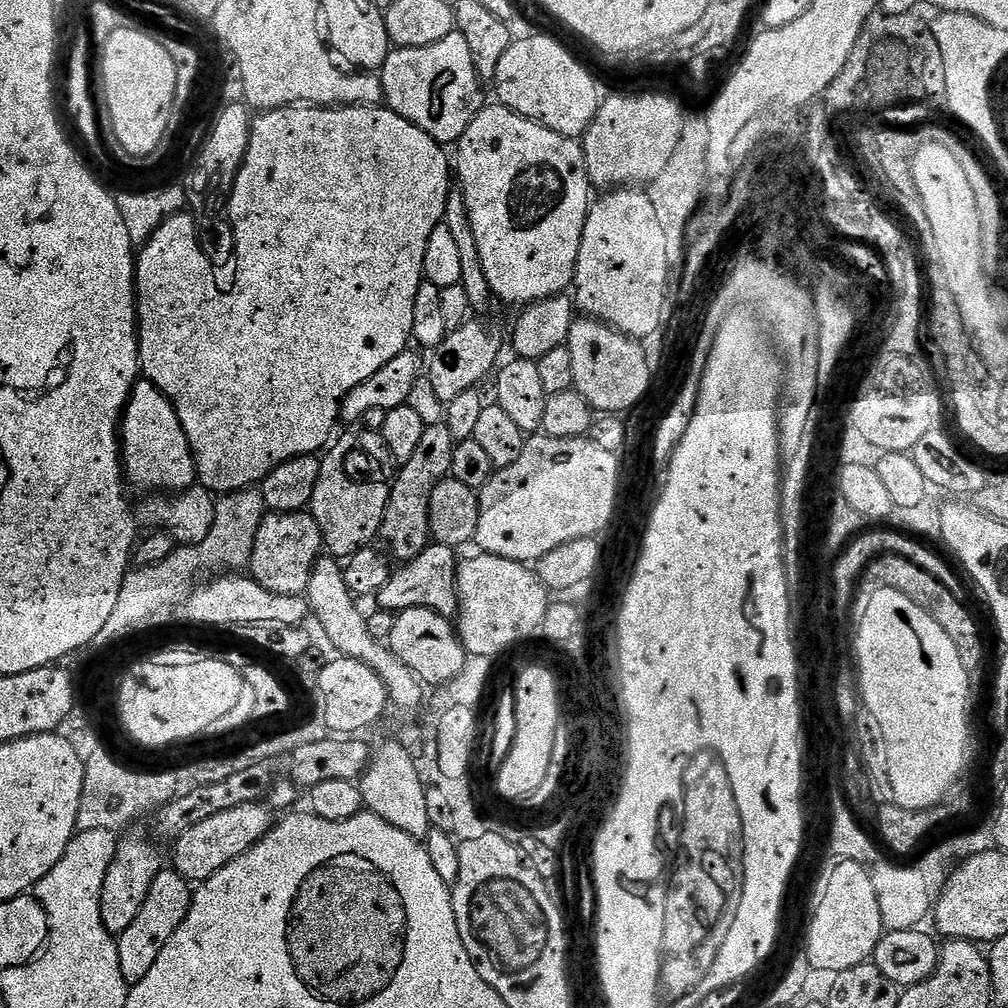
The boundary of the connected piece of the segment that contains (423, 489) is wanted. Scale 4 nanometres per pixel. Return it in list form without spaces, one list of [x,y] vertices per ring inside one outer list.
[[[447,423],[429,424],[425,427],[422,442],[418,445],[418,451],[410,457],[410,462],[399,465],[396,478],[390,484],[384,525],[380,527],[380,536],[388,543],[387,551],[397,561],[407,562],[418,558],[418,554],[422,554],[428,547],[432,535],[430,494],[434,494],[438,482],[449,479],[451,458],[457,443],[450,434]]]

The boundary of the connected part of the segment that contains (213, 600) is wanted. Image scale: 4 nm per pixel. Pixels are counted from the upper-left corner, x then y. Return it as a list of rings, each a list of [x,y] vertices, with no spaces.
[[[220,574],[216,576],[218,583],[203,588],[192,597],[190,615],[193,620],[225,621],[237,626],[244,625],[248,620],[257,620],[260,625],[294,628],[309,619],[310,609],[304,596],[290,594],[274,594],[266,590],[258,581],[248,574]]]

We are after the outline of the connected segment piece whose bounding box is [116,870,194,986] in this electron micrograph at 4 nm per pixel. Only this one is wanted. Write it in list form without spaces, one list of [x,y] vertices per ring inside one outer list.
[[[162,870],[154,878],[154,886],[150,886],[150,894],[146,894],[146,902],[142,902],[142,910],[138,910],[138,918],[125,930],[119,933],[118,966],[122,966],[122,978],[128,985],[142,982],[146,974],[150,974],[150,966],[158,962],[158,954],[162,954],[162,946],[174,938],[174,930],[182,926],[186,914],[192,905],[193,885],[185,876],[175,870]]]

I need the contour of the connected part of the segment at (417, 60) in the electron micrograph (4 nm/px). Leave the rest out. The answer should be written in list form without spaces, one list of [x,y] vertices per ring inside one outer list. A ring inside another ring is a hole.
[[[455,30],[442,38],[442,42],[434,42],[430,46],[392,50],[378,75],[384,91],[383,103],[402,118],[406,118],[406,122],[414,122],[414,126],[426,130],[426,134],[430,134],[430,138],[434,138],[442,146],[452,146],[459,142],[466,126],[470,126],[470,122],[486,104],[484,92],[480,89],[482,81],[476,72],[470,46],[466,43],[466,38],[462,38],[462,34]]]

